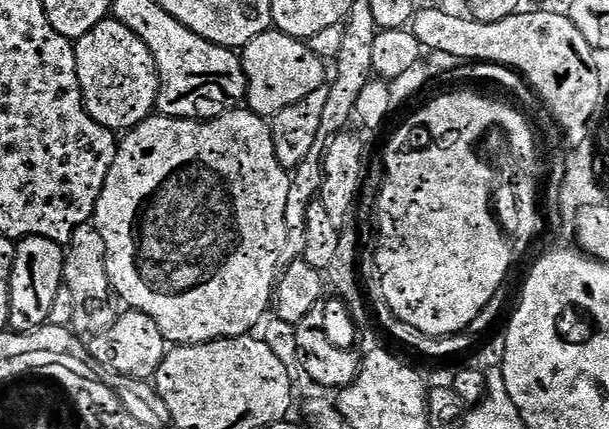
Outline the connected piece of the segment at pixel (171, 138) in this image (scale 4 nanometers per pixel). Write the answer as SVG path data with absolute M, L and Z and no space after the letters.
M236 108L229 110L220 118L212 118L210 120L192 120L189 118L165 118L162 116L152 116L146 118L140 126L133 127L132 130L126 131L122 135L121 141L118 143L115 159L113 160L113 168L109 168L109 176L105 180L105 184L101 188L101 196L95 205L95 217L93 224L101 232L101 236L105 236L105 252L107 253L107 267L109 268L109 280L111 288L115 291L120 299L127 301L126 305L133 310L145 312L145 316L149 316L157 324L157 328L161 328L164 338L171 344L201 344L202 342L212 342L218 338L236 338L242 334L251 334L254 326L263 318L263 313L269 310L273 302L273 295L277 289L277 279L281 274L282 252L285 249L287 226L286 226L286 205L289 199L289 190L292 181L292 175L289 170L283 167L277 158L277 152L274 148L274 138L271 135L271 127L268 119L260 118L254 114L249 108Z

